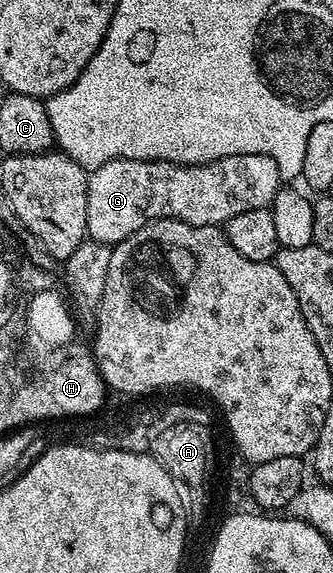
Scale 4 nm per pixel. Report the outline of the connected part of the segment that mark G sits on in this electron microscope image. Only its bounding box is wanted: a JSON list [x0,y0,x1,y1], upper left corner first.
[86,154,283,247]

